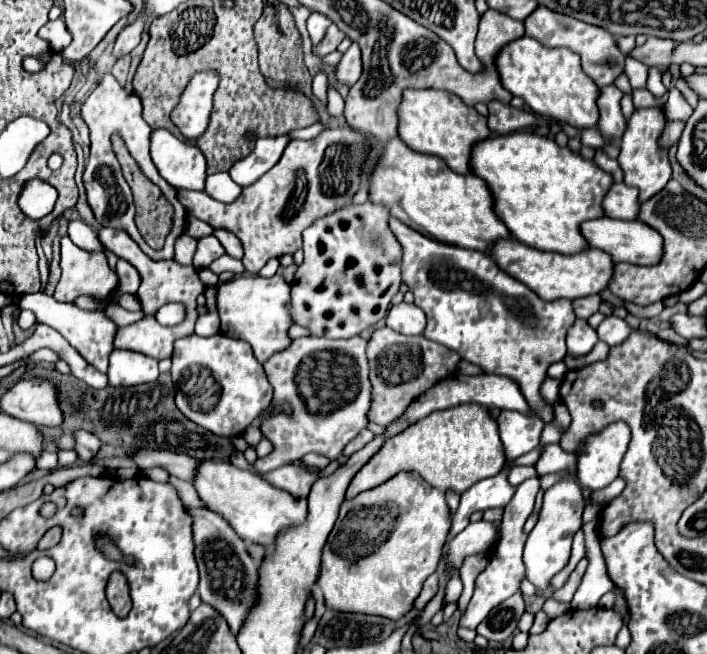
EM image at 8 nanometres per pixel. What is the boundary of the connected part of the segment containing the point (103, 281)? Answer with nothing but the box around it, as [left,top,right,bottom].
[54,239,118,301]

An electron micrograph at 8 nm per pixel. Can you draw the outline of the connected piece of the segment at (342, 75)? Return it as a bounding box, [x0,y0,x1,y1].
[338,43,362,85]

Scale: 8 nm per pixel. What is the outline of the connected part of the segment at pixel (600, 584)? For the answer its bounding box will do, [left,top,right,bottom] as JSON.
[572,521,614,611]

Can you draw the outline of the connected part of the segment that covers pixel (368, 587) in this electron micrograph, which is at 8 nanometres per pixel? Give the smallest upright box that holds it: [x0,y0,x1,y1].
[316,473,450,621]

